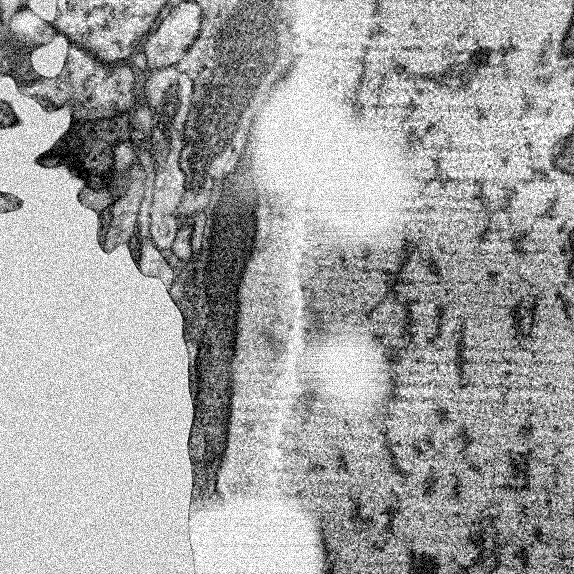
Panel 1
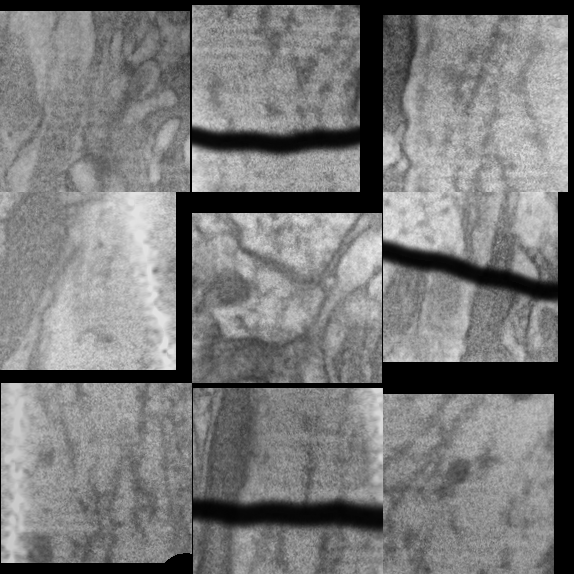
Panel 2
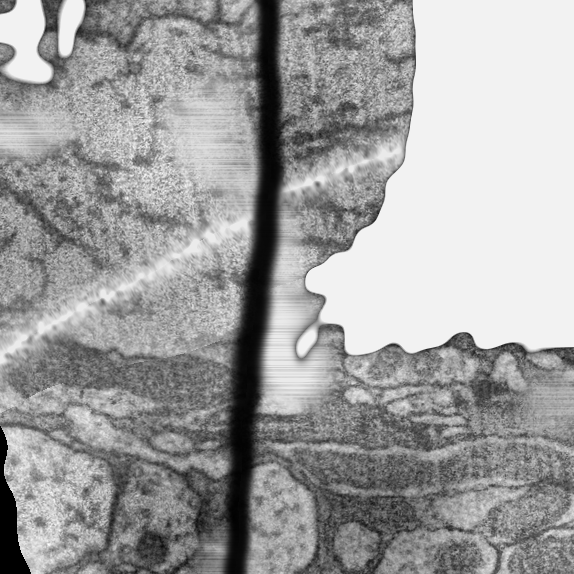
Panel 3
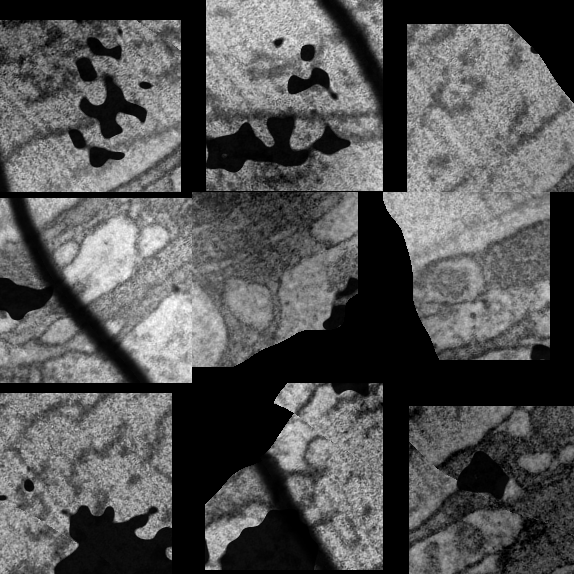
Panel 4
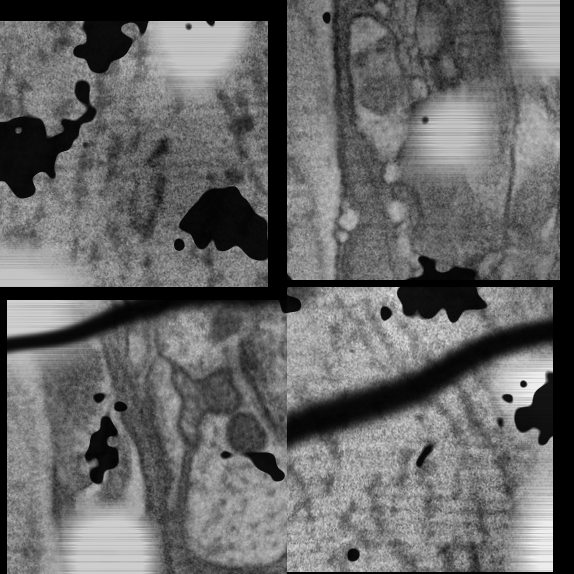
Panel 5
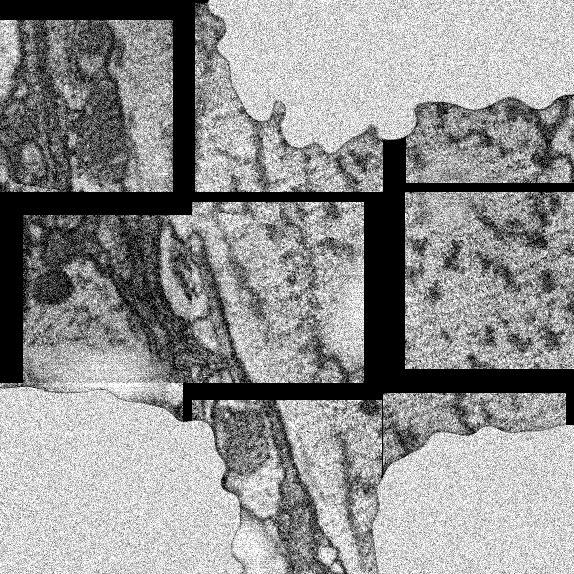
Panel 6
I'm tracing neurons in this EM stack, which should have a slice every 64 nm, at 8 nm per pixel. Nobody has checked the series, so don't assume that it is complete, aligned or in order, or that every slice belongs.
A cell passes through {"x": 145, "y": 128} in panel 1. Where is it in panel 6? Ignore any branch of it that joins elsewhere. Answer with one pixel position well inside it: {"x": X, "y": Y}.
{"x": 30, "y": 153}

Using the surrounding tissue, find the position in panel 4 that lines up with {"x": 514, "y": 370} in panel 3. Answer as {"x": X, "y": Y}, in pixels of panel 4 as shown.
{"x": 513, "y": 486}

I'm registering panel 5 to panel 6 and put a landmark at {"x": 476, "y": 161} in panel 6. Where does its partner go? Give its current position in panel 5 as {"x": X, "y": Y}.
{"x": 323, "y": 510}

